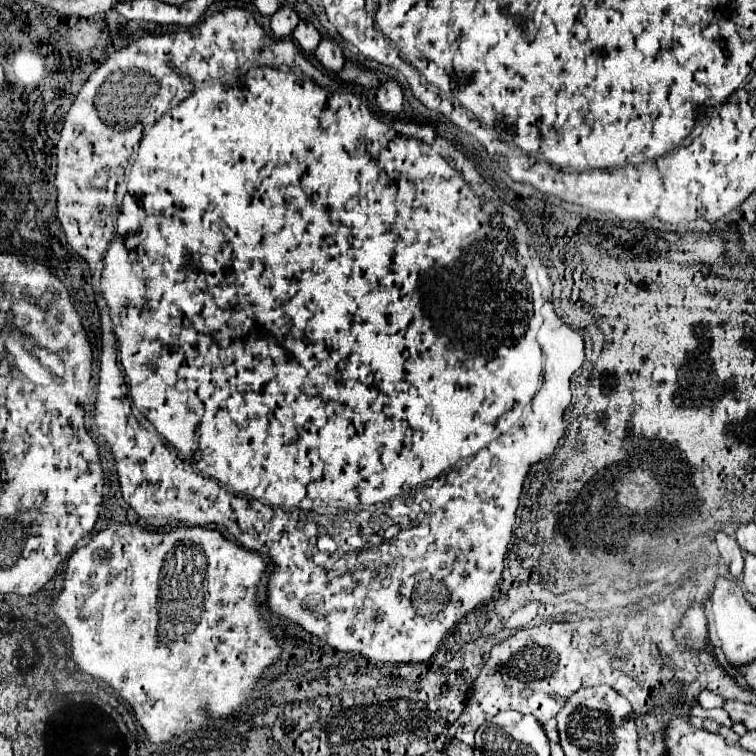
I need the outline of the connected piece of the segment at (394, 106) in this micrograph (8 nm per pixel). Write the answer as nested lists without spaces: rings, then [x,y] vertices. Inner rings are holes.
[[[389,78],[385,80],[379,88],[377,88],[377,104],[381,106],[383,112],[391,114],[391,116],[397,116],[401,112],[401,104],[403,104],[403,94],[401,94],[401,88],[399,84]]]

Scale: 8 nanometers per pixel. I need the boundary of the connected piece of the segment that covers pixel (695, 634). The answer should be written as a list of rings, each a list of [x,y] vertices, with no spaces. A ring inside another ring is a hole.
[[[695,604],[687,610],[687,614],[681,620],[681,626],[675,630],[675,638],[677,640],[689,638],[691,648],[703,648],[703,644],[707,640],[707,620],[705,620],[705,612],[699,604]]]

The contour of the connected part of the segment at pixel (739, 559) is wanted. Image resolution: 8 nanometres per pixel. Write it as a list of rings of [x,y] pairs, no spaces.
[[[717,532],[715,544],[717,544],[719,554],[721,554],[721,558],[725,560],[725,566],[729,568],[731,576],[733,576],[733,578],[739,578],[741,572],[743,572],[743,554],[741,554],[741,548],[739,548],[739,544],[735,542],[735,538],[727,536],[725,532]]]

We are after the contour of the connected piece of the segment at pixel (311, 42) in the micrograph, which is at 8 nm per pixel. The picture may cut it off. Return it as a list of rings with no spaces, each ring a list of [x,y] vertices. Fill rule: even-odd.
[[[299,22],[299,26],[293,32],[293,38],[297,40],[297,44],[307,52],[307,54],[315,54],[317,44],[321,42],[321,34],[307,22]]]

